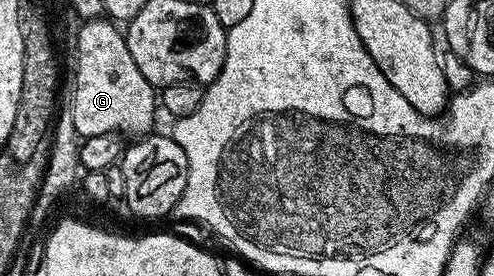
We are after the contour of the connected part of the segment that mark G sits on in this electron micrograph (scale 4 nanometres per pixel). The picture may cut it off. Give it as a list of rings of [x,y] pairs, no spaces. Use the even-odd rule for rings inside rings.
[[[109,19],[85,21],[75,36],[75,42],[77,42],[77,78],[73,81],[71,106],[74,111],[76,136],[84,139],[91,135],[107,135],[108,133],[148,134],[152,130],[149,128],[153,125],[153,116],[159,113],[159,97],[154,85],[143,75],[143,71],[135,67],[135,59],[131,59],[131,51],[125,42],[124,32]]]

